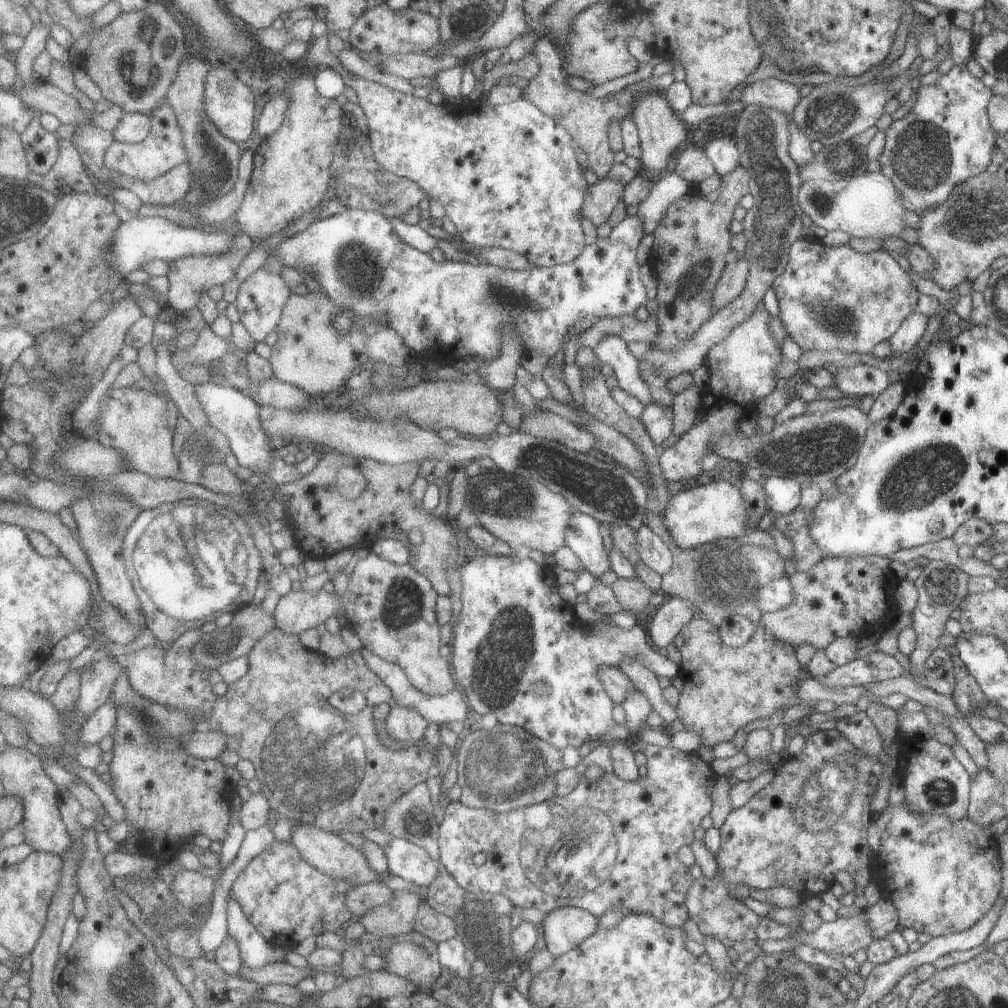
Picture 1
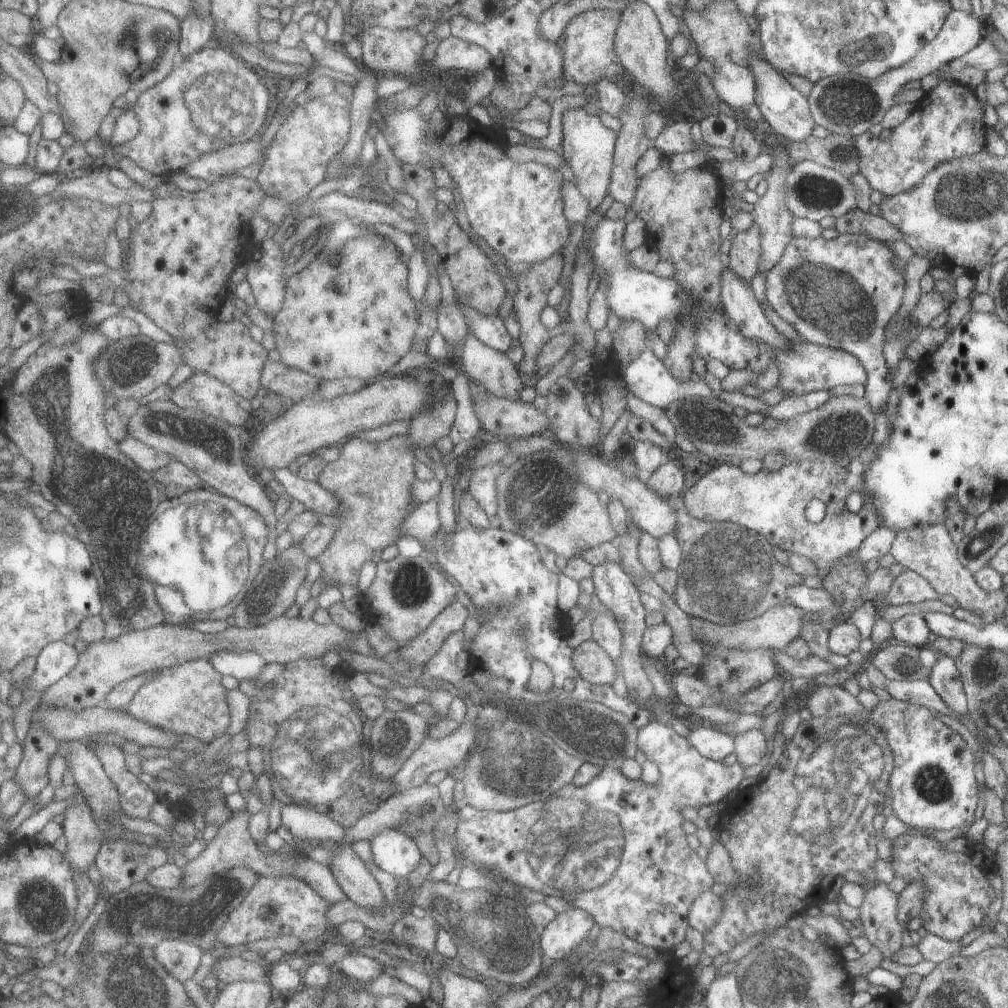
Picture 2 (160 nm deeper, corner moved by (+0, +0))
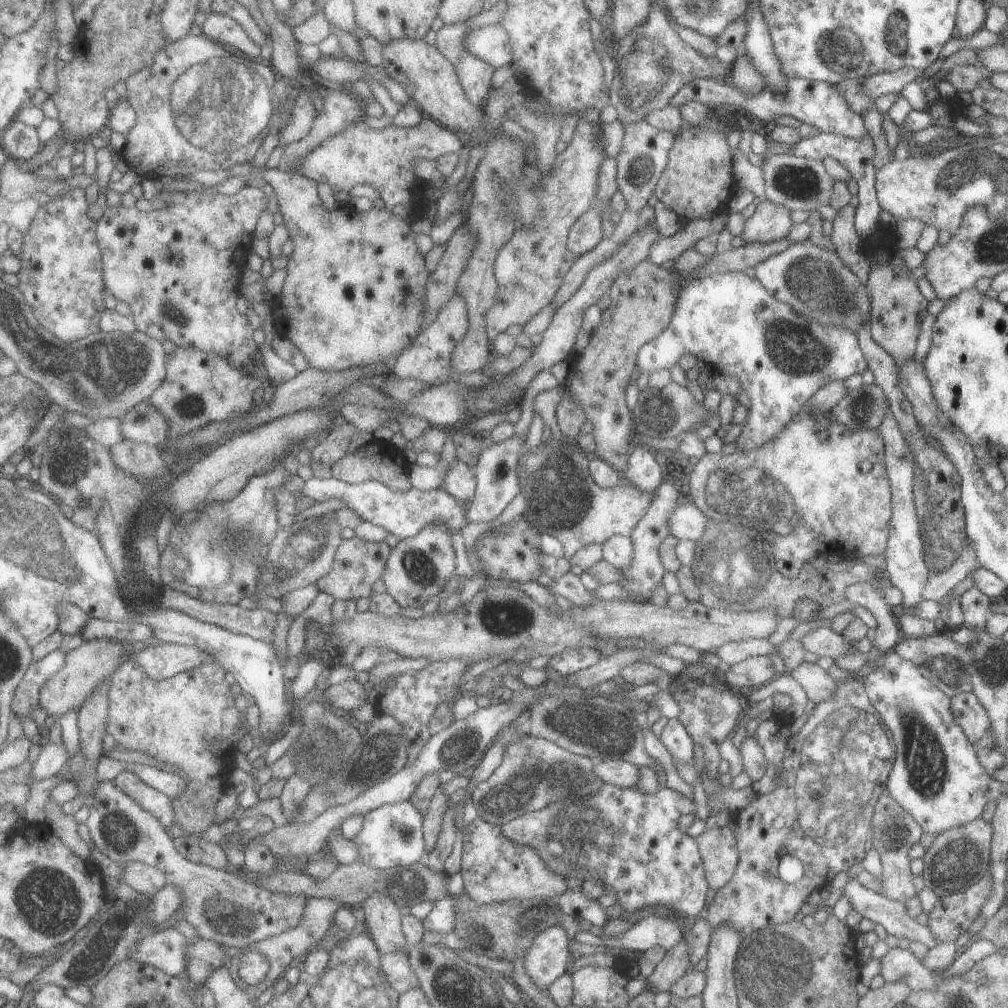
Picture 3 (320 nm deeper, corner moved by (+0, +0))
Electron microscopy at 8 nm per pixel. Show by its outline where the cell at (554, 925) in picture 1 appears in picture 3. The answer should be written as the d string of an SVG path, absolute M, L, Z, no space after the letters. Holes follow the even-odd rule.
M551 926L545 928L525 950L523 965L538 988L548 986L565 975L569 961L568 935L565 928Z

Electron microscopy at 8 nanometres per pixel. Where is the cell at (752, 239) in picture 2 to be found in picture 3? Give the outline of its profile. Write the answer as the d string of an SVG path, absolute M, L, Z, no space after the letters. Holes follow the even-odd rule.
M757 200L755 211L745 219L745 227L738 240L743 244L769 243L786 237L793 224L790 214L792 211L789 208L771 200Z

